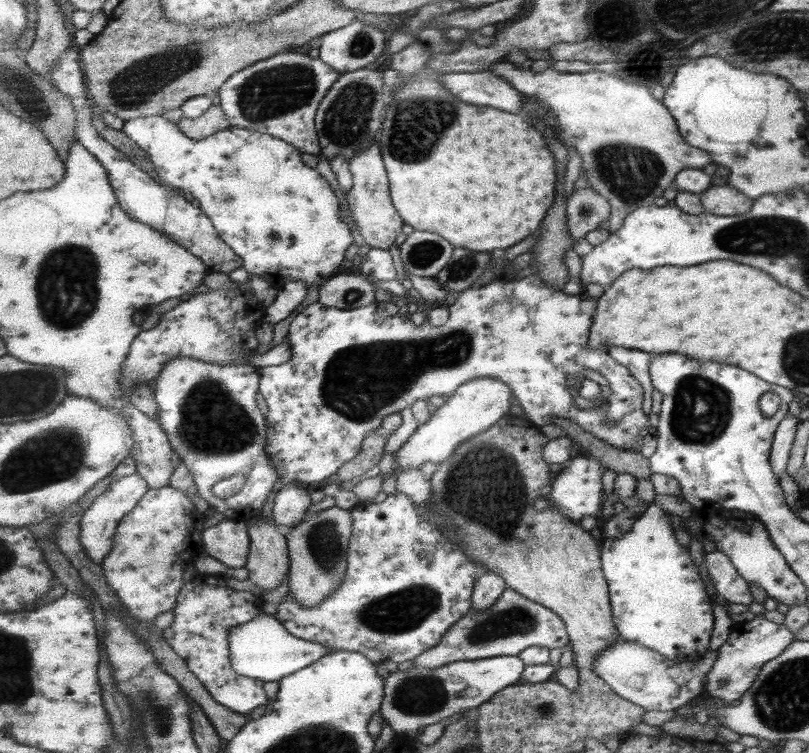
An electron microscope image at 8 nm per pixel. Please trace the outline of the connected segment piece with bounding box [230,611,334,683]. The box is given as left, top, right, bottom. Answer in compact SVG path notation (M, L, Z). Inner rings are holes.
M265 611L256 619L232 629L232 633L230 633L230 650L232 650L234 670L238 670L242 676L256 678L264 682L279 683L291 674L313 665L328 653L334 652L334 650L326 648L320 642L300 638L292 633L286 627L285 622L280 621L277 615L270 615Z

